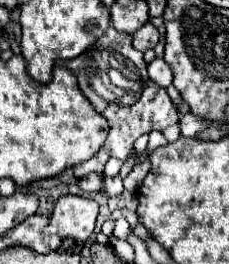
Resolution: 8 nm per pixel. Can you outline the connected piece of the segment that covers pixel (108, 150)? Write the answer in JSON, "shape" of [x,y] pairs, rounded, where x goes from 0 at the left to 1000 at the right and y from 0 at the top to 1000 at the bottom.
{"shape":[[[371,208],[293,231],[293,246],[301,246],[301,261],[328,277],[328,292],[336,292],[336,307],[345,307],[345,337],[354,337],[362,360],[397,383],[397,398],[415,398],[415,420],[441,428],[441,436],[467,451],[476,496],[485,496],[485,504],[467,511],[450,557],[432,564],[432,580],[424,580],[406,602],[362,610],[354,625],[328,625],[328,633],[319,633],[336,678],[354,678],[362,663],[380,663],[380,655],[397,655],[397,648],[450,655],[450,633],[459,633],[459,617],[467,617],[476,595],[511,595],[511,602],[537,602],[537,610],[572,602],[581,580],[590,580],[590,572],[581,572],[581,542],[590,542],[598,519],[616,519],[624,504],[659,504],[659,496],[677,496],[677,489],[712,496],[712,489],[729,489],[738,473],[764,473],[764,466],[782,458],[782,420],[773,420],[773,405],[755,398],[747,367],[729,360],[729,345],[721,345],[712,330],[694,330],[694,322],[677,322],[677,314],[633,314],[633,322],[624,322],[624,345],[616,345],[616,367],[607,367],[581,398],[537,405],[537,398],[520,398],[520,390],[467,390],[459,375],[432,375],[432,360],[397,337],[397,322],[389,322],[389,277],[380,277],[380,239],[371,239]]]}

